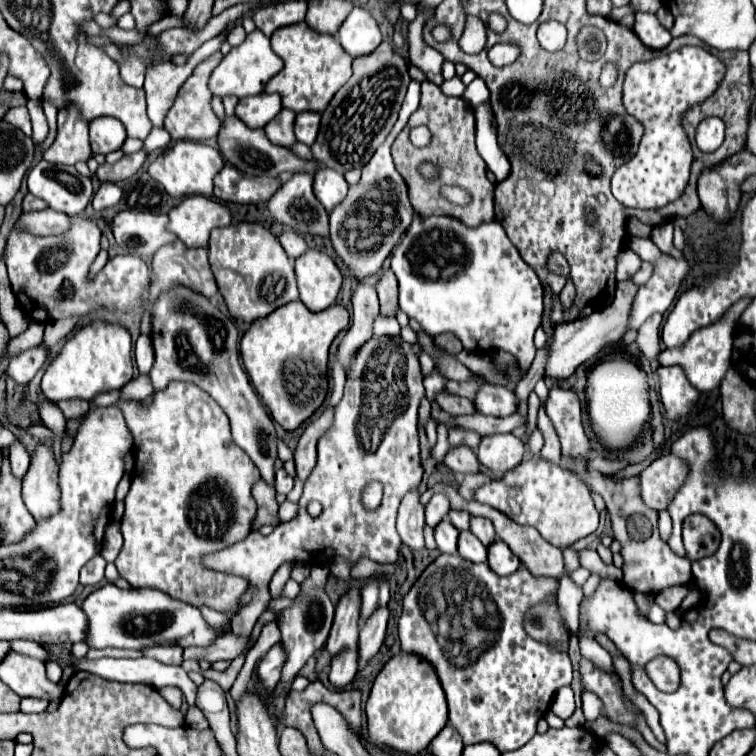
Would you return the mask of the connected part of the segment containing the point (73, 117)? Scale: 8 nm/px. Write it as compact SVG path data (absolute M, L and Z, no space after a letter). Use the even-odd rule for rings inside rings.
M63 106L57 116L57 138L51 148L43 154L45 160L55 164L87 162L91 158L89 148L89 122L83 122L79 108Z

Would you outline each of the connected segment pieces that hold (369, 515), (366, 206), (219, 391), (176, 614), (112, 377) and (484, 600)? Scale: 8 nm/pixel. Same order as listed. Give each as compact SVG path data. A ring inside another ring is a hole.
M373 336L355 352L351 358L349 374L347 374L347 384L345 384L345 394L341 402L335 406L335 416L331 428L319 438L317 442L317 466L313 468L311 476L305 482L303 496L299 500L299 512L291 522L275 526L275 530L269 536L261 536L259 532L251 532L245 540L239 544L225 548L221 552L205 556L205 564L247 578L259 594L255 594L255 600L247 606L241 608L233 616L231 632L235 636L251 636L251 630L259 616L267 610L267 602L271 600L269 596L269 580L275 574L275 570L285 564L285 562L331 562L335 558L343 558L351 564L351 568L361 560L361 558L371 558L375 562L397 562L399 548L401 548L401 538L395 528L395 518L397 518L397 508L405 496L405 492L417 490L423 478L423 462L419 456L419 436L417 436L417 410L421 400L425 398L425 388L423 388L423 374L421 374L421 364L411 352L403 352L401 348L403 340L401 336ZM371 480L379 480L385 488L383 502L377 510L369 512L361 504L361 490L365 484ZM311 500L321 502L323 512L319 518L311 518L307 514L307 504Z
M411 82L407 96L403 100L399 120L395 122L393 130L385 138L385 142L377 148L373 158L363 168L363 176L357 186L349 188L347 198L331 212L331 242L345 266L357 276L371 276L381 270L383 260L389 256L389 252L395 248L403 232L413 220L413 208L407 198L407 186L403 176L397 172L393 158L391 158L391 144L397 138L397 134L407 126L409 116L419 106L419 82Z
M173 288L155 304L151 340L155 348L155 364L149 372L153 390L159 392L175 380L203 388L229 416L233 442L251 456L263 480L273 486L273 464L277 460L275 426L241 366L239 334L227 314L197 292Z
M105 584L91 592L83 602L83 612L87 616L85 642L89 648L127 648L143 650L157 644L179 642L187 646L207 646L219 634L211 632L201 612L181 600L167 596L155 588L127 588L121 590L115 584Z
M95 320L77 330L75 336L69 338L61 352L51 360L41 382L43 394L53 402L65 398L85 398L91 402L101 392L119 390L133 378L131 350L133 342L129 330L117 322Z
M441 554L425 568L403 598L403 614L399 618L401 650L421 656L435 668L447 696L449 724L461 734L465 746L491 742L499 752L521 748L537 734L537 722L549 710L559 686L571 684L569 654L559 650L555 644L531 638L523 626L529 608L541 602L553 602L557 590L559 580L533 576L523 566L507 578L499 578L487 564L467 562L459 554Z

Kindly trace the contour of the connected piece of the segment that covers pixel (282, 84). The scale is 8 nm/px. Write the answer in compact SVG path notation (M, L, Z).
M305 22L275 30L271 36L271 46L275 54L285 62L285 66L267 82L265 92L281 94L283 108L289 108L293 112L323 112L335 92L351 78L353 58L347 56L339 40L335 36L323 36L313 28L307 28Z

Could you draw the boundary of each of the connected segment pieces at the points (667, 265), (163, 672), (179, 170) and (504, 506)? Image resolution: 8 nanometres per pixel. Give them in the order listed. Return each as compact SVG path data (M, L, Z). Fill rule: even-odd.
M633 236L633 238L629 240L629 248L635 250L635 252L641 256L641 260L651 262L651 266L653 266L653 276L649 278L649 282L647 282L645 286L639 288L639 292L637 292L637 296L635 296L635 300L633 300L633 306L631 306L629 330L637 330L653 312L661 312L661 314L667 312L667 308L669 308L674 301L674 295L678 293L681 280L683 280L683 278L687 276L687 272L689 272L689 264L687 264L685 260L677 260L677 258L673 258L673 256L669 256L669 254L659 252L659 248L651 242L651 238Z
M101 658L101 660L81 660L79 664L75 664L75 670L87 670L107 680L139 682L139 684L147 684L153 688L179 686L187 698L189 708L195 706L197 686L189 680L185 670L179 666L169 666L169 664L151 660L151 658L135 658L135 660Z
M179 140L175 142L171 148L167 148L163 154L157 156L157 160L153 160L149 164L149 176L153 180L157 180L159 184L163 184L163 188L175 196L175 198L183 198L183 196L193 196L193 194L201 194L201 196L211 196L213 194L213 176L225 166L223 156L217 148L209 146L209 144L201 144L201 142L191 142L191 140Z
M541 458L523 460L515 470L503 474L501 480L481 486L475 498L503 512L517 524L533 526L549 544L561 550L593 534L599 526L599 512L585 482L579 480L571 470L565 470Z

